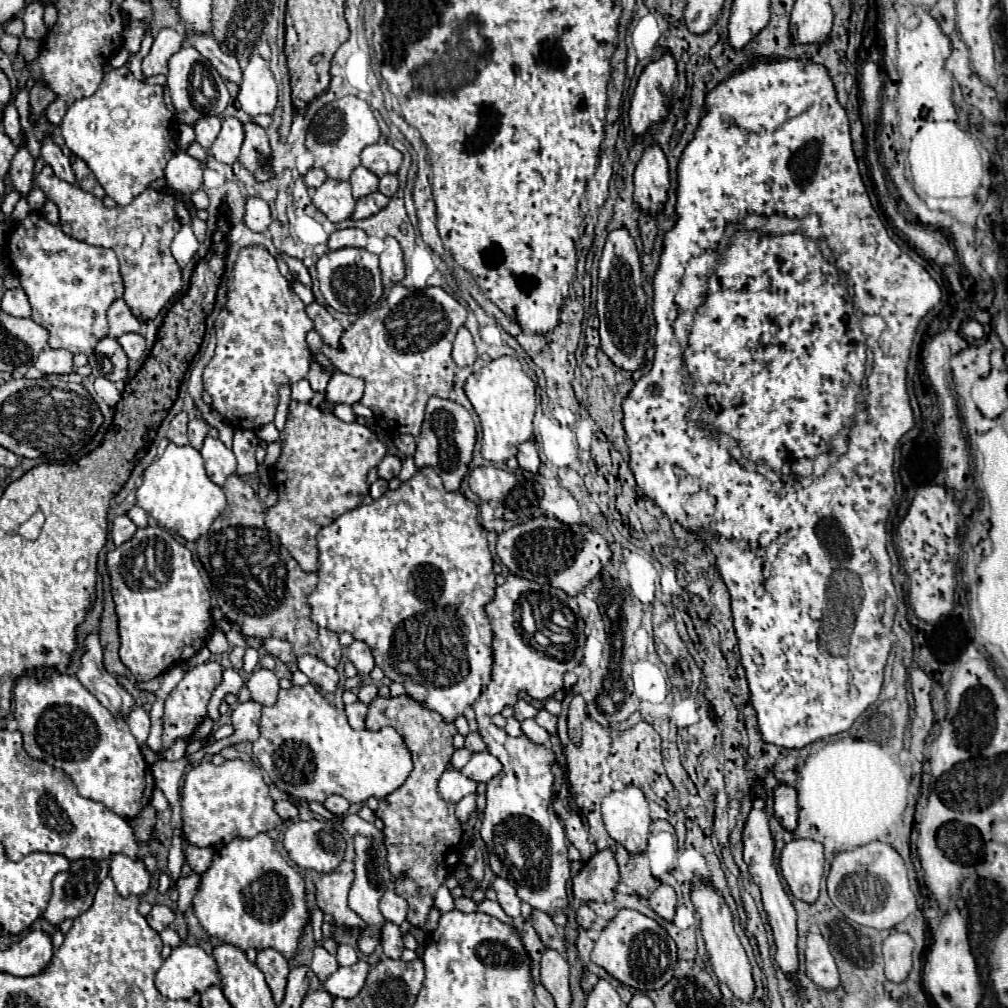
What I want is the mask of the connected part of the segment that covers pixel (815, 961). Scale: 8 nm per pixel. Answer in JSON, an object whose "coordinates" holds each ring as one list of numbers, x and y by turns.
{"coordinates":[[819,931,807,933,807,945,805,945,805,965,807,975,821,987,821,989,837,989,839,987,839,971,835,965,835,959,829,951,829,945,821,937]]}

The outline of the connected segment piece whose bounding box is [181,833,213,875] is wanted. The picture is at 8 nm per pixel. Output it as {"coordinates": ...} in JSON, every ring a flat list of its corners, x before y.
{"coordinates":[[181,833,183,839,183,855,185,855,185,863,197,873,205,873,205,869,209,869,211,859,213,859,213,849,211,847,197,847,197,845,189,845,189,841,185,841,185,835]]}

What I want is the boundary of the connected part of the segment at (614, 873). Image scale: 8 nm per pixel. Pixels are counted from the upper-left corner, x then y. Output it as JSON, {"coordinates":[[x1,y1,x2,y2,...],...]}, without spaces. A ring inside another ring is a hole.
{"coordinates":[[611,849,599,851,583,865,579,875,573,877,573,897,583,903,609,903,613,901,619,879,621,875,615,861,615,853]]}

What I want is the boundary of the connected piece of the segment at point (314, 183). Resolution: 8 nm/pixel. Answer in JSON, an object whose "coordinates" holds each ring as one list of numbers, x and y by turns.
{"coordinates":[[309,169,309,173,303,177,303,183,307,187,319,187,325,183,325,179,327,179,327,175,323,169]]}

